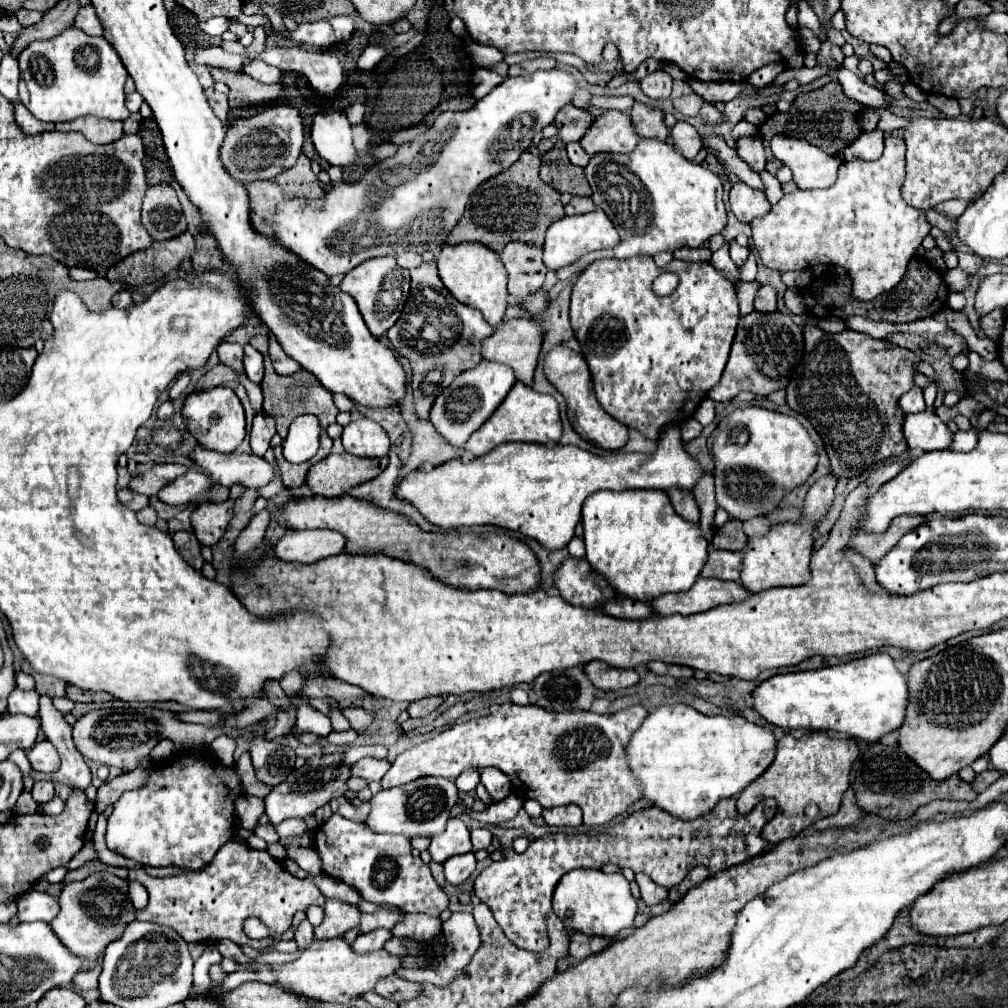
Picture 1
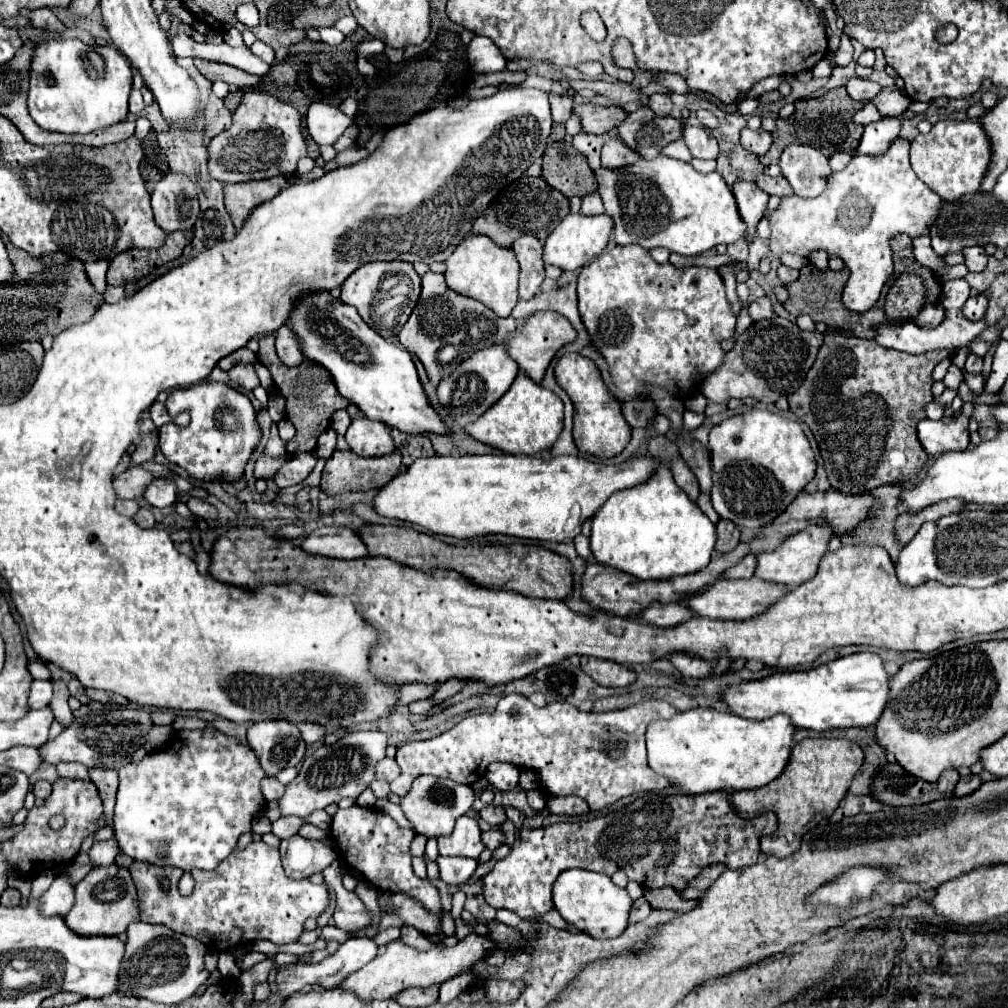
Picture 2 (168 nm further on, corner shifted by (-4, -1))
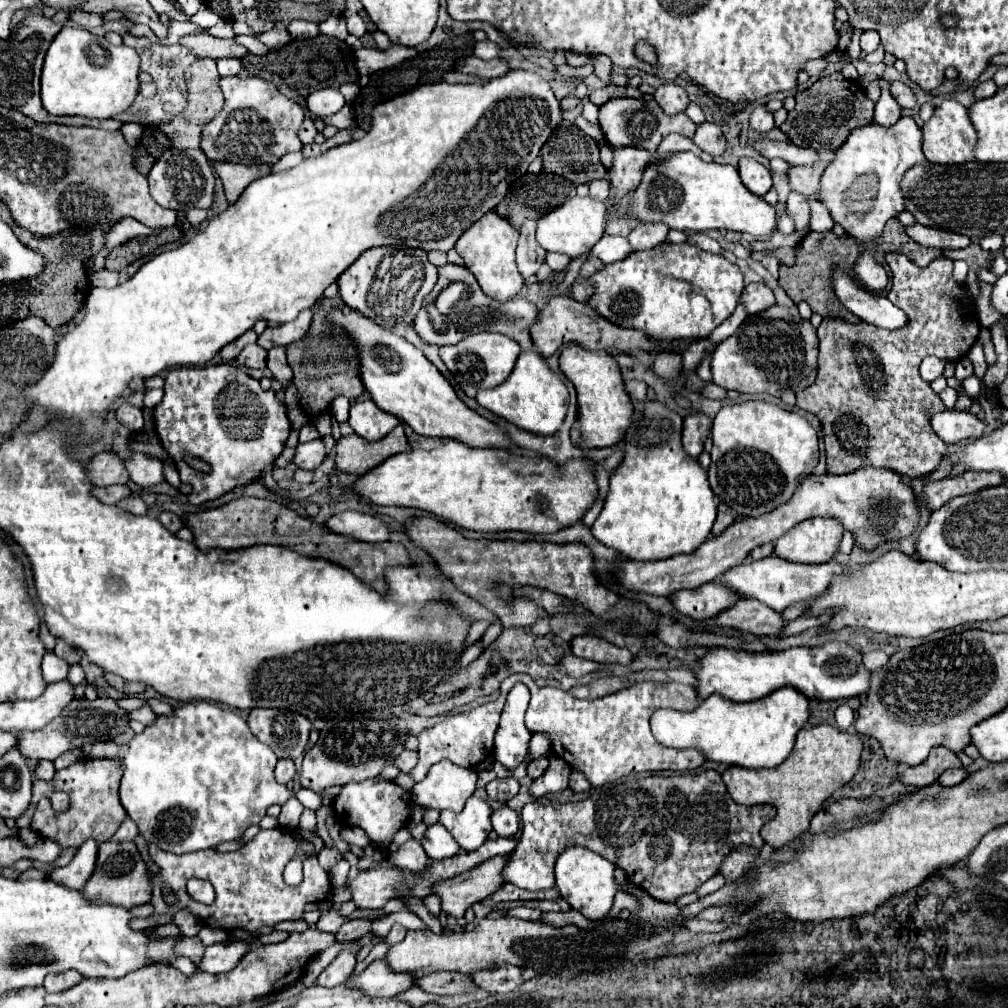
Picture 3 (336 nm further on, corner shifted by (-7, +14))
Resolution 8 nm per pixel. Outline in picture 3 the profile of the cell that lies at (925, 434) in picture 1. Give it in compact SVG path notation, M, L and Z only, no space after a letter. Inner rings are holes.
M944 410L932 416L932 428L946 444L958 444L968 438L980 438L986 430L986 424L970 412Z

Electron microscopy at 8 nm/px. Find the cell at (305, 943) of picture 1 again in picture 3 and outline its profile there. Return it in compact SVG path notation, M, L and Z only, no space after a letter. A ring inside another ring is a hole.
M340 860L332 870L330 870L330 876L332 876L332 884L334 886L342 886L346 884L346 876L348 876L348 870L350 870L350 864L346 860Z

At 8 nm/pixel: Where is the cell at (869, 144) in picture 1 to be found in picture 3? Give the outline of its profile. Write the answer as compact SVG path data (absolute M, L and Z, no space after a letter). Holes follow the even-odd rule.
M874 74L860 75L858 81L863 87L866 87L868 83L876 81L880 84L881 96L880 100L876 102L876 112L874 112L874 122L876 124L882 124L882 126L892 126L900 120L900 112L902 108L898 106L898 102L892 98L890 94L890 84L882 77Z

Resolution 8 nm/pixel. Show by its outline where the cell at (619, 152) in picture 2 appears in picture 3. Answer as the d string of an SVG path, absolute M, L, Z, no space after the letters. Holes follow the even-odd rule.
M616 148L614 150L614 166L608 170L610 184L614 188L616 200L610 204L618 204L620 198L632 192L636 184L640 184L640 176L644 168L650 164L650 152L640 148Z

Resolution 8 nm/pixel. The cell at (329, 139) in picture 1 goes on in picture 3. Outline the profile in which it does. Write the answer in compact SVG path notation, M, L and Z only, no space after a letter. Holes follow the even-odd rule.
M334 88L314 90L314 92L306 98L306 102L308 102L308 110L310 110L312 114L320 116L320 118L326 118L326 116L338 112L338 110L346 104L344 96L342 96L338 90L334 90Z

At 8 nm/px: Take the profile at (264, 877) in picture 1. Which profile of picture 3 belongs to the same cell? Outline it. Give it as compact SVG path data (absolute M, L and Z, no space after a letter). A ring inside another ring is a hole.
M274 828L274 830L260 830L254 840L244 844L236 852L218 854L214 850L198 850L188 854L172 854L156 848L150 844L148 848L150 858L160 866L160 874L154 876L154 914L172 912L178 910L190 910L196 918L200 918L202 924L210 928L224 928L224 930L258 930L262 926L276 926L282 920L300 920L304 914L304 906L310 902L322 902L328 892L332 892L330 874L318 864L316 856L304 856L304 880L298 886L288 886L282 878L284 866L292 860L292 856L302 854L298 840L292 830L286 828ZM190 878L202 878L212 882L216 890L216 900L210 906L204 906L200 902L194 902L186 892L186 882ZM162 888L170 888L176 896L176 904L168 906L162 898Z

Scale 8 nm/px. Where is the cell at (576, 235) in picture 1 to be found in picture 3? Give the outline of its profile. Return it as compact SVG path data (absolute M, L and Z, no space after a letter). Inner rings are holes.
M574 196L572 200L564 202L560 208L538 220L536 240L546 252L560 252L570 258L576 258L580 254L588 254L592 246L602 238L604 222L606 222L606 202L592 200L590 196L586 198Z

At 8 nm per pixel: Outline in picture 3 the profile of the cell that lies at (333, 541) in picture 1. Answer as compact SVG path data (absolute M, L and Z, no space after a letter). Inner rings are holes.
M340 512L336 516L332 516L326 526L342 536L350 536L356 540L364 540L364 542L386 542L390 540L390 530L388 526L370 514L362 514L362 512Z

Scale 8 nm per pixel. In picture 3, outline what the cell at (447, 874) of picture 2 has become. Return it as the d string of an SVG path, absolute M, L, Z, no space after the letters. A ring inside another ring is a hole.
M438 822L428 826L426 828L426 834L422 838L422 846L424 846L424 852L432 858L432 860L444 860L444 858L450 858L454 856L460 846L456 844L456 840L450 836L450 832L440 826Z

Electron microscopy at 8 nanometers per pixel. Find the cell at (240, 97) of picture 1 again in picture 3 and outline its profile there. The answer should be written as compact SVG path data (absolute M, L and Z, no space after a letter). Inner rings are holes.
M194 32L184 38L180 38L180 44L188 48L198 58L244 58L246 48L240 44L234 44L234 40L220 40L210 36L208 32Z

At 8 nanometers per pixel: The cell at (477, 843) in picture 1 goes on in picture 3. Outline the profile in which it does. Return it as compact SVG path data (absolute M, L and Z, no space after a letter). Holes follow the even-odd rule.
M502 806L492 814L492 826L500 838L512 838L520 828L520 818L512 808Z

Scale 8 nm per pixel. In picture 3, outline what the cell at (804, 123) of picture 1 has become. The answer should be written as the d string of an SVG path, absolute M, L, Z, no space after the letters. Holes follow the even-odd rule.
M834 72L814 82L808 90L796 94L796 108L788 112L788 120L780 126L780 130L796 146L816 148L818 152L838 150L854 128L872 124L872 118L874 102L866 96L862 84L846 80L840 72Z

